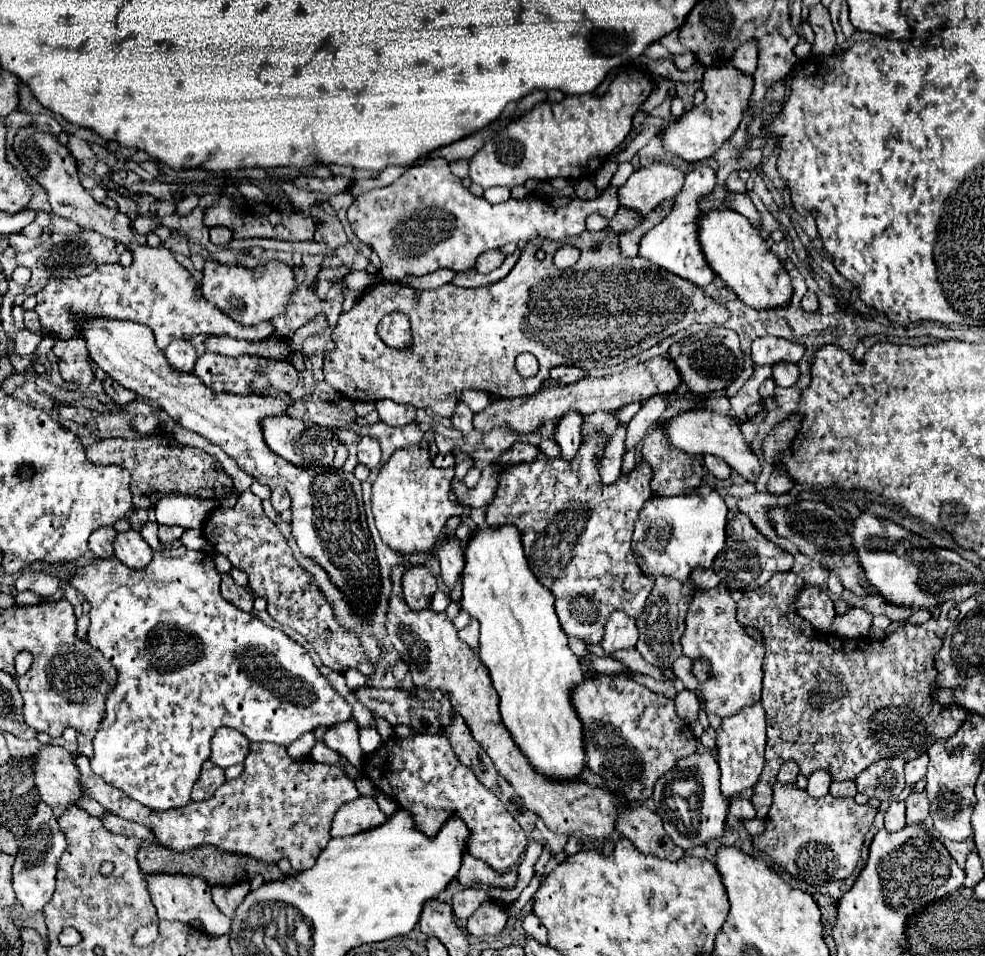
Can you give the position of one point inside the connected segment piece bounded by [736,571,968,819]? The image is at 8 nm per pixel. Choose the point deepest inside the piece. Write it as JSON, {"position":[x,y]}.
{"position":[834,703]}

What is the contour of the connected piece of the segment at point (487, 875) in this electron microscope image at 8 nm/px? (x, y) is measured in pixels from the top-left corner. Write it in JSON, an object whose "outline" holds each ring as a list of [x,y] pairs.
{"outline":[[[468,853],[462,857],[462,867],[460,873],[456,875],[456,881],[464,887],[512,887],[516,883],[518,877],[517,869],[512,869],[506,875],[500,875],[496,871],[490,869],[490,865],[486,865],[480,859],[472,859]]]}

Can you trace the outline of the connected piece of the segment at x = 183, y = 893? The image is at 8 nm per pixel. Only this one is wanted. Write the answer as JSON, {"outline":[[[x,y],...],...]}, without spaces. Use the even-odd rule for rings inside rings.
{"outline":[[[152,873],[144,875],[146,885],[150,891],[150,897],[156,905],[158,917],[160,919],[170,919],[170,921],[182,921],[182,923],[194,923],[200,921],[204,925],[204,930],[210,936],[221,936],[230,932],[230,921],[216,909],[216,905],[210,899],[210,887],[202,877],[192,877],[192,875],[166,875],[166,873]]]}

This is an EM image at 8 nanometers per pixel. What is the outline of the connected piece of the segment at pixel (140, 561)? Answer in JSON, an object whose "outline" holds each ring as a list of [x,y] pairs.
{"outline":[[[134,529],[116,535],[114,555],[130,569],[144,569],[152,561],[152,549]]]}

